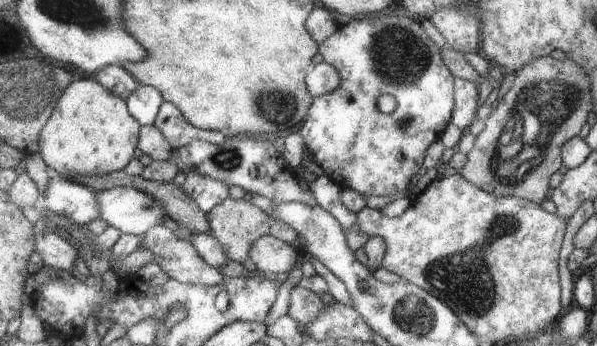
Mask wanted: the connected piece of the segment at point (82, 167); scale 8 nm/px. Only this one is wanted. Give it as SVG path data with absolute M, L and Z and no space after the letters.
M81 76L79 81L73 81L61 93L60 101L53 110L52 117L41 130L40 154L49 169L55 170L62 177L73 179L78 175L107 175L124 167L133 159L137 141L139 141L140 122L127 111L125 101L116 96L93 77Z

